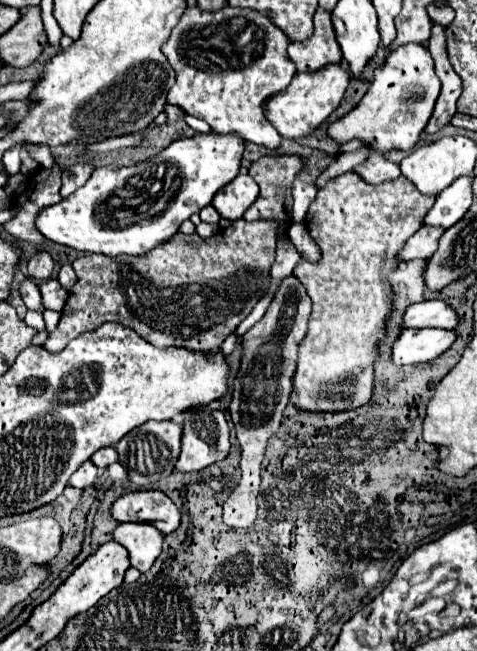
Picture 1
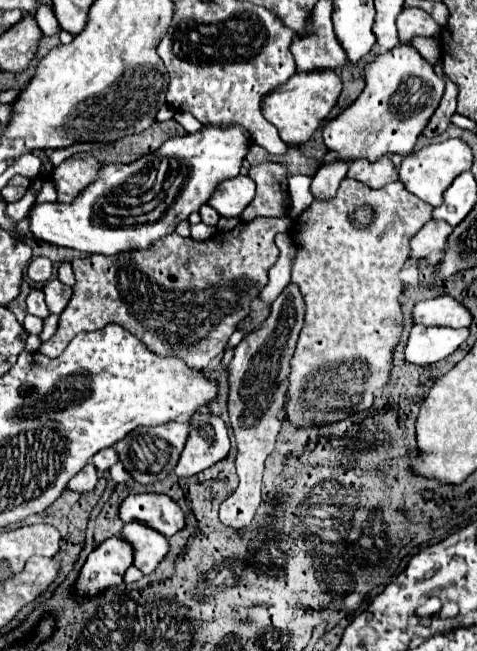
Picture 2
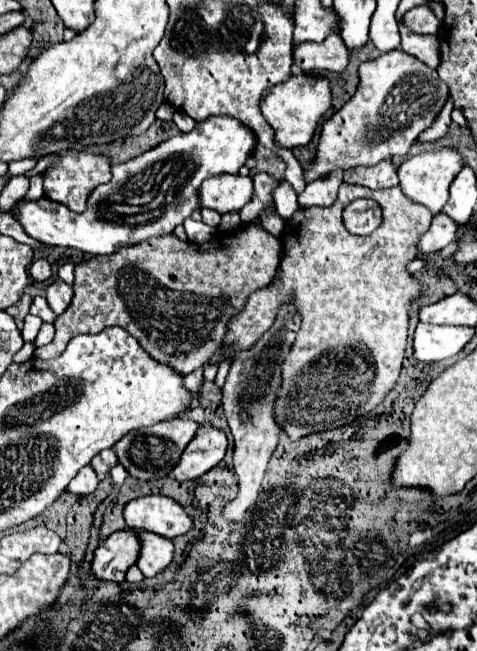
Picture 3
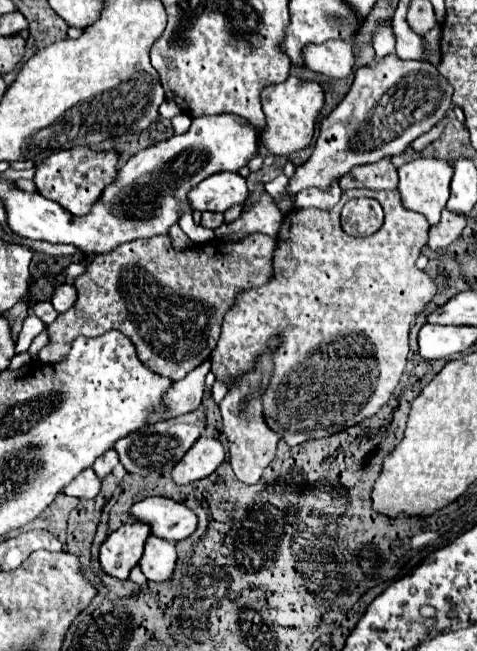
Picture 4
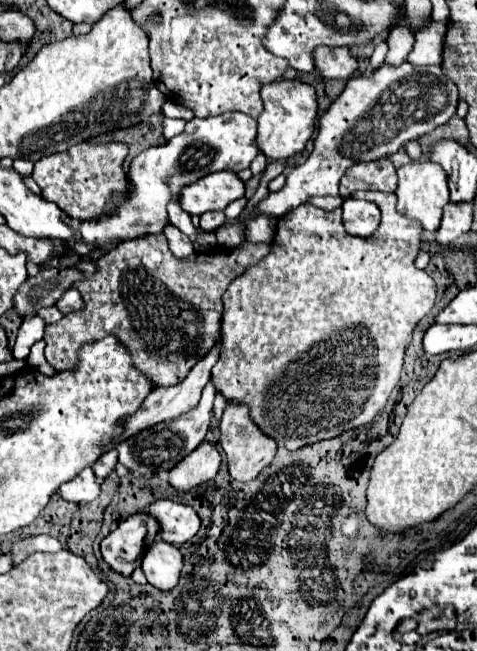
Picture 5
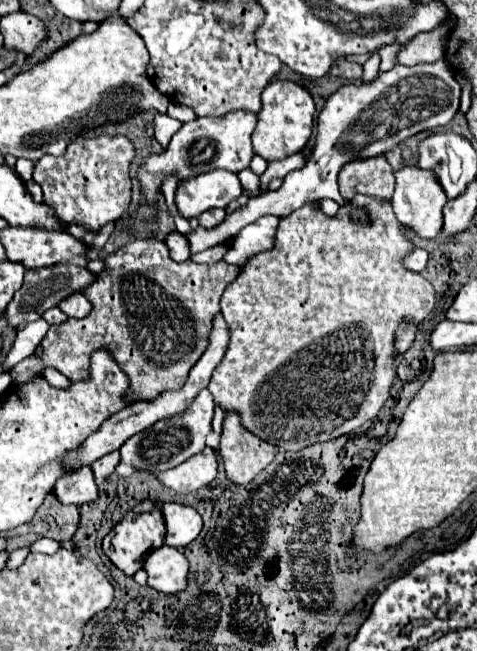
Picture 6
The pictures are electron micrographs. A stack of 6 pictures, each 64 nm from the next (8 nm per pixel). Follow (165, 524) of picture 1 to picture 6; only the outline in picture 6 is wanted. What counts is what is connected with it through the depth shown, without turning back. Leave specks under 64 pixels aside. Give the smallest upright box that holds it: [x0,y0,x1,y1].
[162,504,202,548]

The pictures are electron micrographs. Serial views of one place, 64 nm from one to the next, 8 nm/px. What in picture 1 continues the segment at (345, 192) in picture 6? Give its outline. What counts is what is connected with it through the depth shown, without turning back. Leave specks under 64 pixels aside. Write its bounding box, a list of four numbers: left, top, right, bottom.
[352,152,400,184]

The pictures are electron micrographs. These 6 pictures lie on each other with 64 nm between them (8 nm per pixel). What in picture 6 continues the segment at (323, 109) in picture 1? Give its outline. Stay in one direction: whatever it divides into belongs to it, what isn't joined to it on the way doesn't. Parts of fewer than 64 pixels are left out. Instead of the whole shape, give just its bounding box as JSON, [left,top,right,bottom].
[252,80,314,162]

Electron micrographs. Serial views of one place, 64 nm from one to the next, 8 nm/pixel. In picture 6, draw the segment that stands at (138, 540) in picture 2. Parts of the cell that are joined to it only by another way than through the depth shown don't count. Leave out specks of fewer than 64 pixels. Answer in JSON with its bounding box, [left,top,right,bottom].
[144,544,190,594]

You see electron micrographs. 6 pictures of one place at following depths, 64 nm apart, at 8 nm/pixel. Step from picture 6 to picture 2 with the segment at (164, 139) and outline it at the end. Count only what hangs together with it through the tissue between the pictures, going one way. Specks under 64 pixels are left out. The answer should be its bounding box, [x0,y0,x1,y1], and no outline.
[174,112,202,132]

